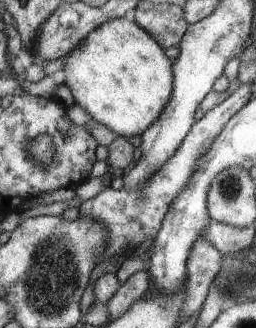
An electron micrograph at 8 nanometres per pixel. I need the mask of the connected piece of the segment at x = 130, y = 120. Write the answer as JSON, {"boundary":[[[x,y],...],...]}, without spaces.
{"boundary":[[[124,17],[106,21],[84,37],[64,57],[60,74],[70,87],[75,103],[90,113],[93,122],[102,123],[120,138],[130,138],[152,127],[166,103],[170,103],[172,66],[164,47],[138,23]]]}

